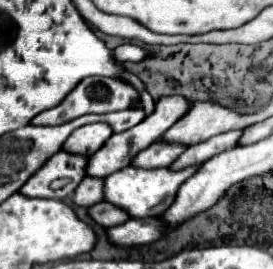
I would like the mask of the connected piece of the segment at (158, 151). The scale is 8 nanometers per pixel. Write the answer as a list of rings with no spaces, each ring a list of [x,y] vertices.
[[[158,140],[158,142],[154,142],[150,148],[142,150],[142,152],[132,160],[132,164],[140,166],[140,168],[162,168],[162,166],[170,166],[184,150],[186,150],[186,144]]]

